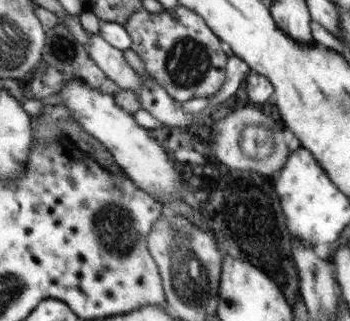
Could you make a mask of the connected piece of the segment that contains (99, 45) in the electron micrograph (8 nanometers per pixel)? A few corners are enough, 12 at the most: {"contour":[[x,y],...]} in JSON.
{"contour":[[89,33],[88,54],[99,69],[135,92],[141,76],[124,51]]}

